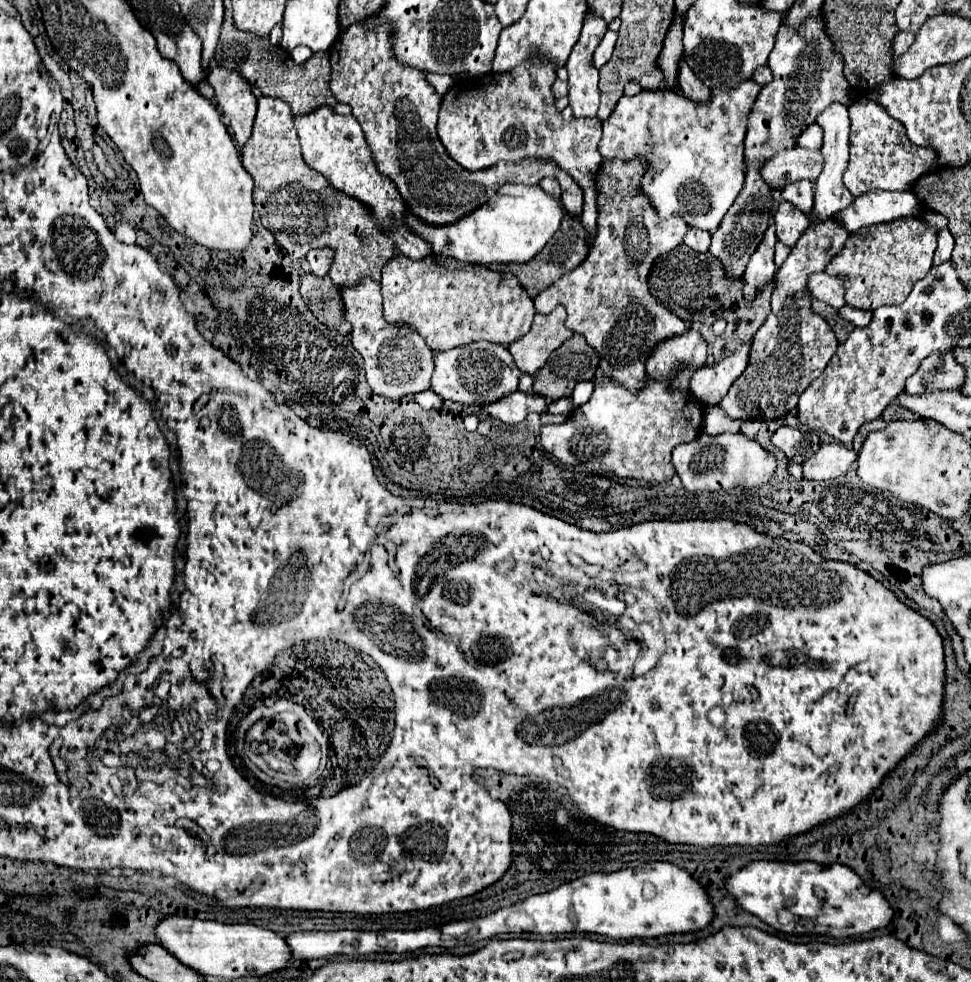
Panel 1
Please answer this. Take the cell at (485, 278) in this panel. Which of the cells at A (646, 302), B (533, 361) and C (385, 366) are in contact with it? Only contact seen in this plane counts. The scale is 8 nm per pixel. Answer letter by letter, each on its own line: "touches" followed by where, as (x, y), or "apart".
A: touches (534, 306)
B: touches (524, 334)
C: touches (401, 321)

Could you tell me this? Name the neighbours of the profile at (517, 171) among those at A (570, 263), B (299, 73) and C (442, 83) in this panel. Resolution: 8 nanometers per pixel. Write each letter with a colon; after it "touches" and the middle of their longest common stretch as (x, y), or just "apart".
A: touches (572, 215)
B: touches (330, 78)
C: touches (432, 86)

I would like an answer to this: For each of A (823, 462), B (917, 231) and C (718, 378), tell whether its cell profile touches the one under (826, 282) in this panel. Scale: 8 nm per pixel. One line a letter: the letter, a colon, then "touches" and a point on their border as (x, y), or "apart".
A: apart
B: touches (843, 283)
C: apart

